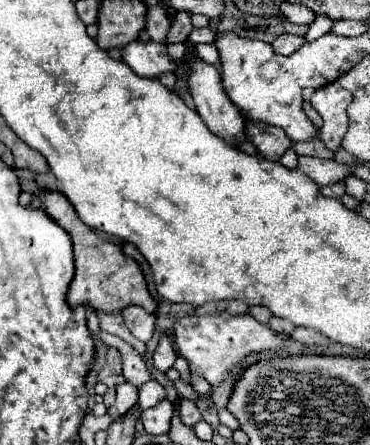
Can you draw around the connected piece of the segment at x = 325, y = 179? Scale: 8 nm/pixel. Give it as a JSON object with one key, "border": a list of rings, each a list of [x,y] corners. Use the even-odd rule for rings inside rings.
{"border":[[[308,155],[298,157],[296,169],[308,175],[320,187],[332,185],[336,181],[344,181],[350,175],[350,169],[342,163],[336,163],[334,159],[320,159],[320,157],[308,157]]]}

